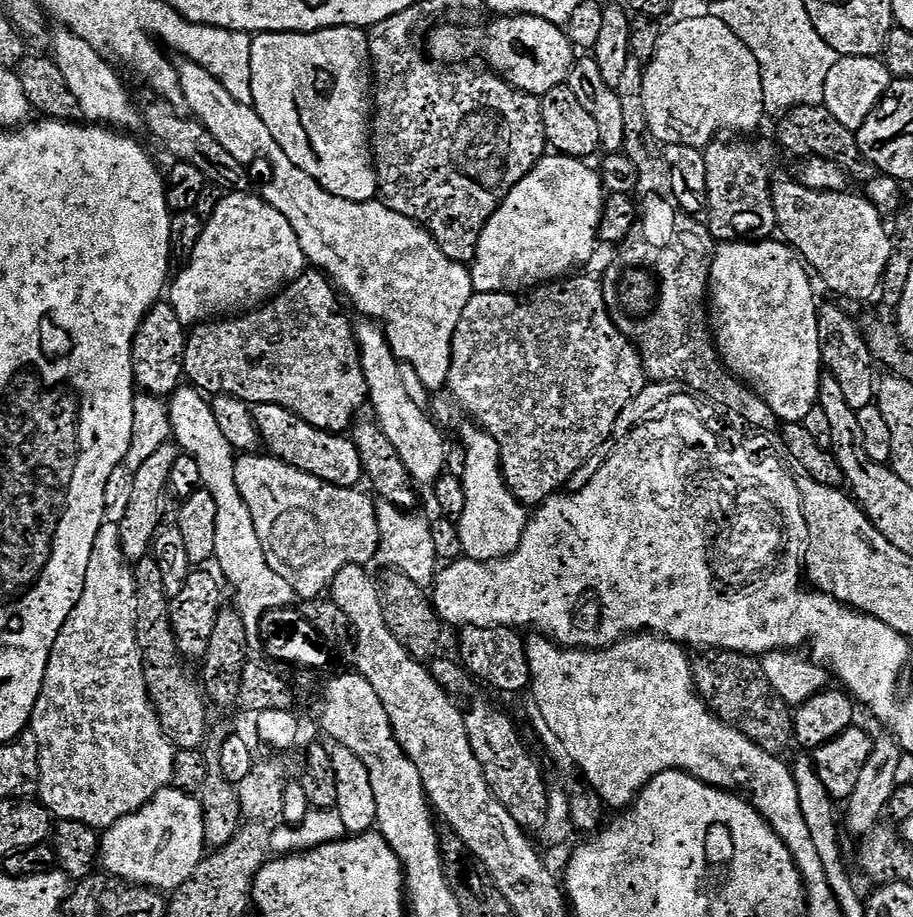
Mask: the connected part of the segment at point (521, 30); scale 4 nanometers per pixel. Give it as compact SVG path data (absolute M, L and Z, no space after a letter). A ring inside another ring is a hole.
M500 16L488 28L485 34L480 28L455 28L452 24L444 24L441 28L433 27L426 36L426 52L433 61L439 62L444 66L456 66L461 62L468 62L471 56L476 56L481 52L488 61L487 67L496 75L500 76L517 88L520 92L529 93L537 98L543 96L550 90L561 87L565 83L564 80L572 72L572 52L574 53L574 45L568 39L567 31L559 24L551 24L537 16Z

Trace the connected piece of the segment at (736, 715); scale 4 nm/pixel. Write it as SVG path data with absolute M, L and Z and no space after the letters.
M704 650L700 657L692 660L692 675L696 678L696 690L703 696L708 707L717 713L721 720L732 728L749 736L759 748L773 754L784 754L788 747L794 744L794 712L784 699L772 689L766 678L763 663L755 656L746 656L743 652L722 652L719 650Z

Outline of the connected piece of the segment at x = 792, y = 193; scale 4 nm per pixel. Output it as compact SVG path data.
M792 178L781 184L780 181L773 183L776 227L779 235L799 253L803 263L824 279L830 291L848 300L868 300L881 291L894 241L886 224L884 228L881 209L867 195L851 196L850 193L848 190L810 190Z

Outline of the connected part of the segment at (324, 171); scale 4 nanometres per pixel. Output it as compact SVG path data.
M321 28L318 32L261 32L252 36L252 57L250 70L252 71L252 86L250 89L250 103L256 113L266 122L266 130L274 134L274 142L282 146L286 158L298 166L315 180L330 194L338 198L346 198L350 202L366 202L377 199L378 181L376 179L376 165L374 153L370 143L370 51L369 33L362 28Z

